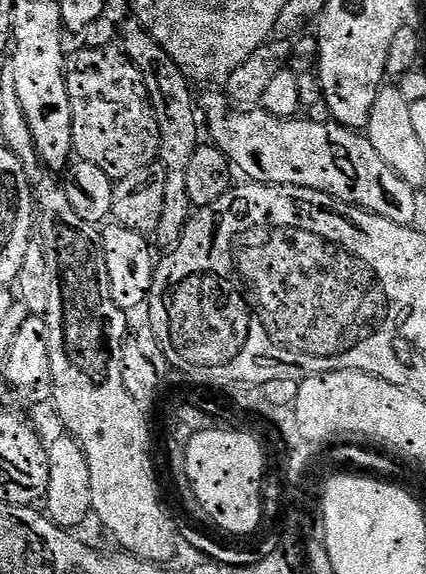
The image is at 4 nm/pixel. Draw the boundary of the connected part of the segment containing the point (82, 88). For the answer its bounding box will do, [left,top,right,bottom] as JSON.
[66,46,159,181]

